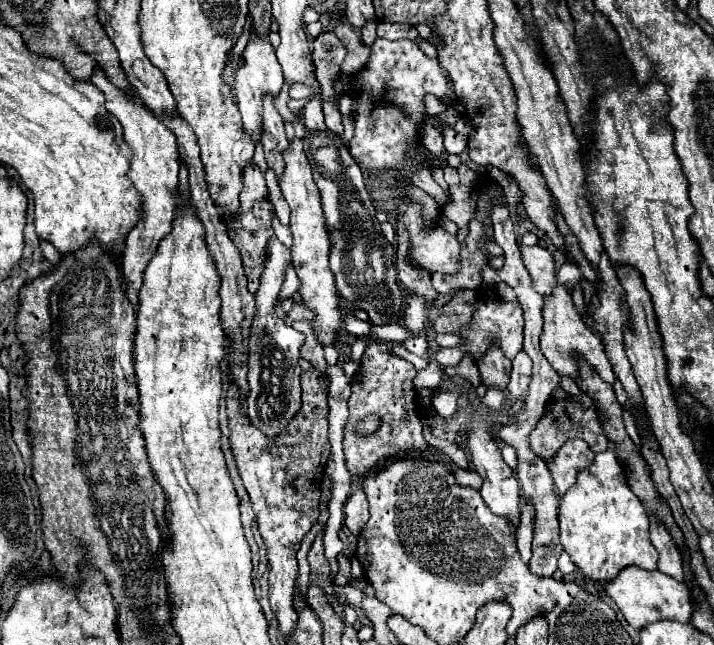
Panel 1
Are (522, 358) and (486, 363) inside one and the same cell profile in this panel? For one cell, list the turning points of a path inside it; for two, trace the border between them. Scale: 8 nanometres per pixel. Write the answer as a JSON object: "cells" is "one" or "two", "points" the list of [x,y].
{"cells":"two","points":[[506,392],[507,385],[509,382],[509,373],[512,369],[511,361]]}

